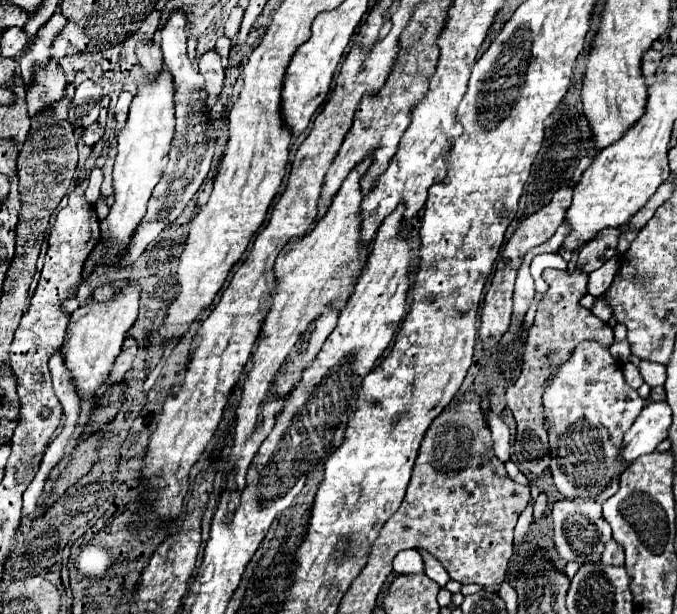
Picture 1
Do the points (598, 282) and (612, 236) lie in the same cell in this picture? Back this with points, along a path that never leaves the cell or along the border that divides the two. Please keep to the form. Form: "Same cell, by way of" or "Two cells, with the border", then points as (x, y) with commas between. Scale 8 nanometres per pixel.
Two cells, with the border (589, 273), (599, 269), (607, 260), (609, 260), (617, 254)

